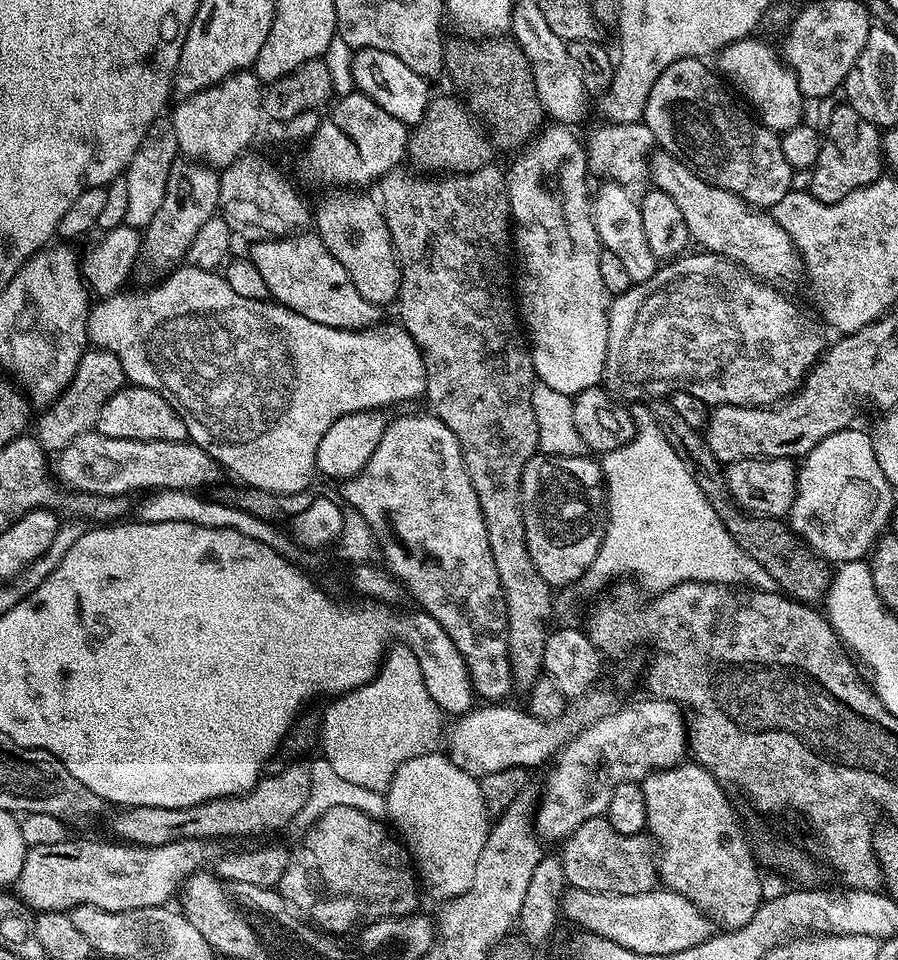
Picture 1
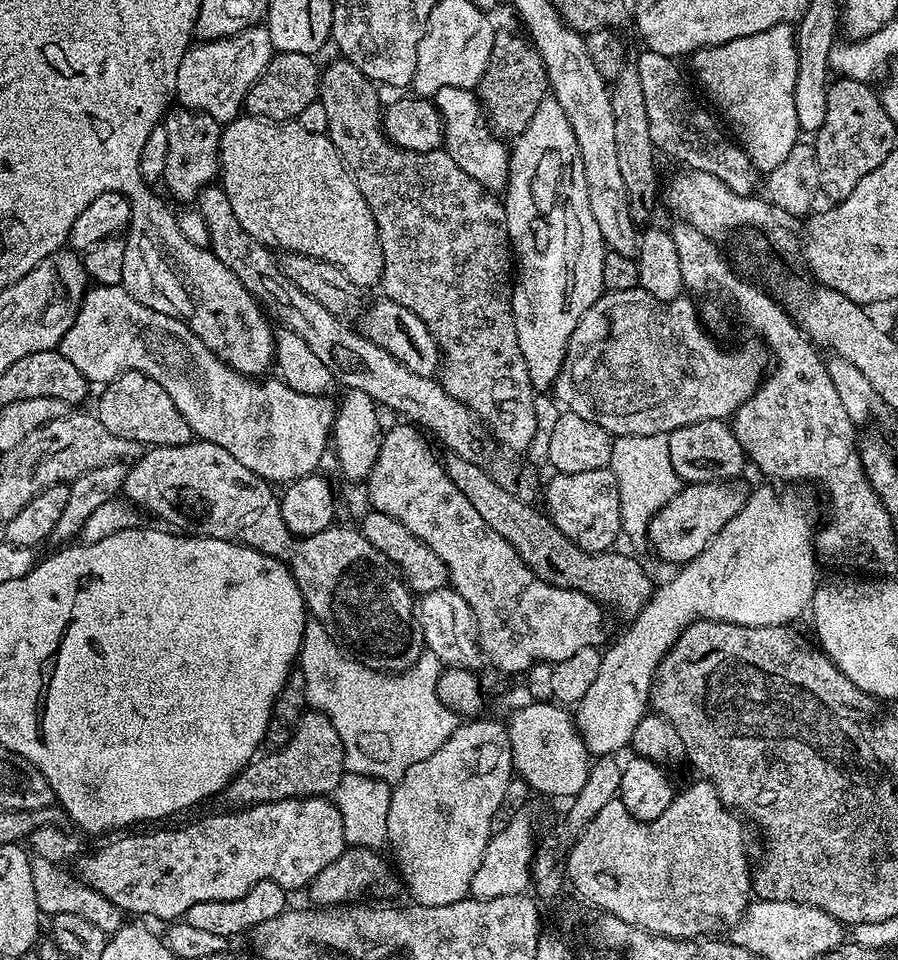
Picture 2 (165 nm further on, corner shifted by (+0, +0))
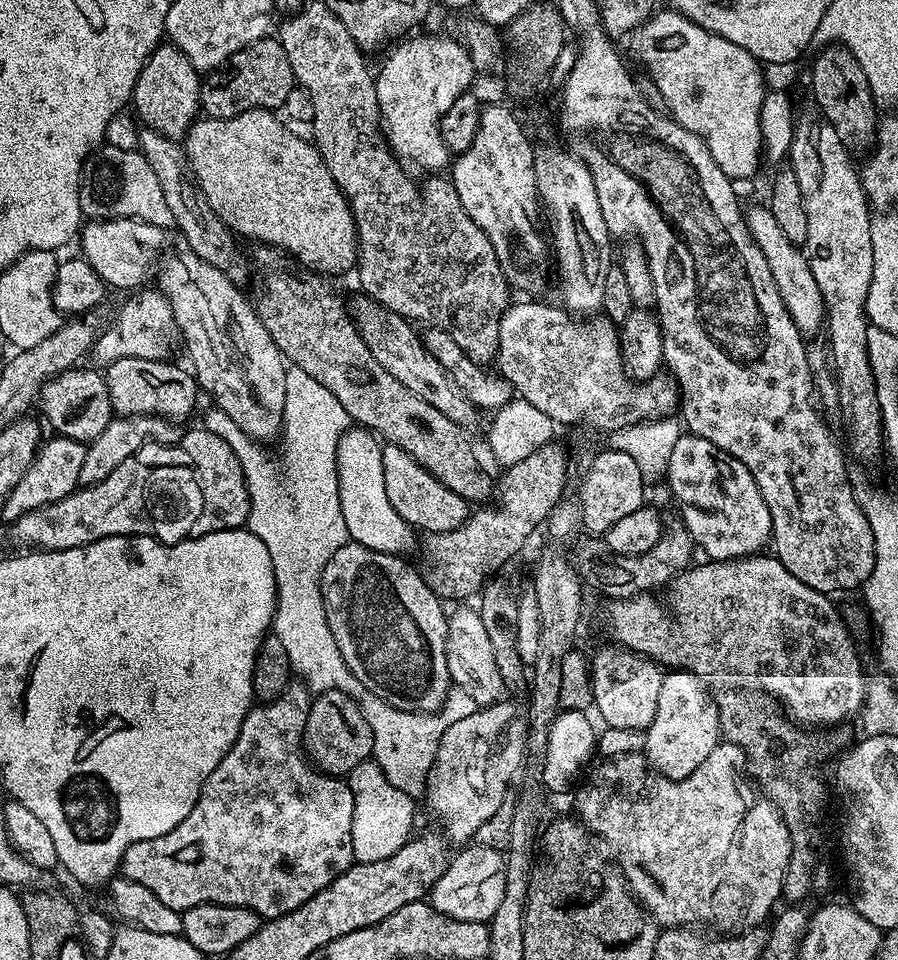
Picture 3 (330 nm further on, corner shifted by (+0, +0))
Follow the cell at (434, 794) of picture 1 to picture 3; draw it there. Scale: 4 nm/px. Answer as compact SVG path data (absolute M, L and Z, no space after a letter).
M508 703L489 704L479 710L472 710L476 712L462 717L461 720L453 719L440 739L438 754L428 775L426 797L428 796L428 804L432 807L433 814L440 819L439 827L443 835L453 845L467 845L475 837L478 826L482 826L482 822L486 822L486 818L493 816L494 810L498 810L498 806L502 806L502 802L509 799L508 783L515 778L516 771L524 760L529 725L521 709L519 712L514 705Z

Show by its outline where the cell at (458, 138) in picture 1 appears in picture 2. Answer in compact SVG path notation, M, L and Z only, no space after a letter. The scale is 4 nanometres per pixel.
M497 31L494 46L490 50L491 62L482 74L478 85L480 103L486 113L486 123L495 135L515 138L530 126L530 118L549 95L550 85L539 52L530 39L516 32Z

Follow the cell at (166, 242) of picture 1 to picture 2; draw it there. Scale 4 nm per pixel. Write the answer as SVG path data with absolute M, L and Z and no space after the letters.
M179 106L173 107L171 111L165 115L162 121L162 127L166 134L166 142L164 143L164 171L162 173L162 184L168 187L168 192L176 200L188 200L184 202L192 202L197 199L200 195L200 191L203 188L209 187L217 179L220 170L220 133L222 131L221 121L210 118L208 114L202 114L201 112L191 112L188 108L182 108Z

